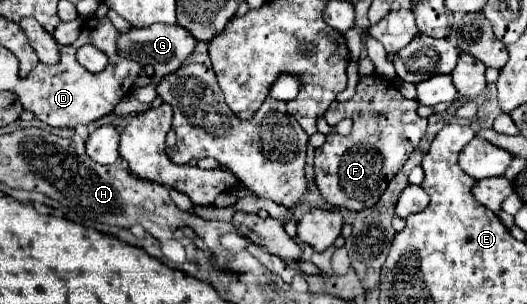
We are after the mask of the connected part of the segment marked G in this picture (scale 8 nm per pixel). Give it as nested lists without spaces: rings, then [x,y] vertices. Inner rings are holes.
[[[155,23],[149,27],[129,27],[127,33],[119,33],[117,37],[117,53],[137,61],[139,65],[151,65],[155,69],[155,77],[161,79],[173,71],[177,71],[183,61],[193,53],[195,41],[187,29],[181,29],[181,25],[163,25]]]

